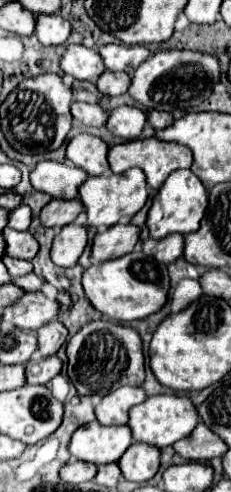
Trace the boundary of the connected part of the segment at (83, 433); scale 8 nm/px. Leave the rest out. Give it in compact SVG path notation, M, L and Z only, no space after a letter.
M92 421L74 431L70 441L70 453L80 461L104 465L104 463L118 463L130 445L132 445L132 431L128 425L104 427Z

